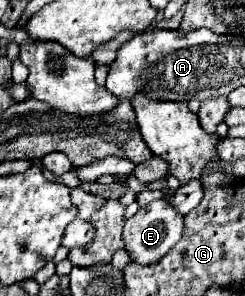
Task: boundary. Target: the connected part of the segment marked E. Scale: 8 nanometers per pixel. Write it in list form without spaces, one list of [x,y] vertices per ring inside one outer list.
[[[166,199],[152,201],[150,205],[138,209],[138,213],[132,219],[128,219],[124,225],[126,251],[140,265],[150,265],[154,261],[160,261],[180,241],[180,237],[182,237],[182,215]]]

